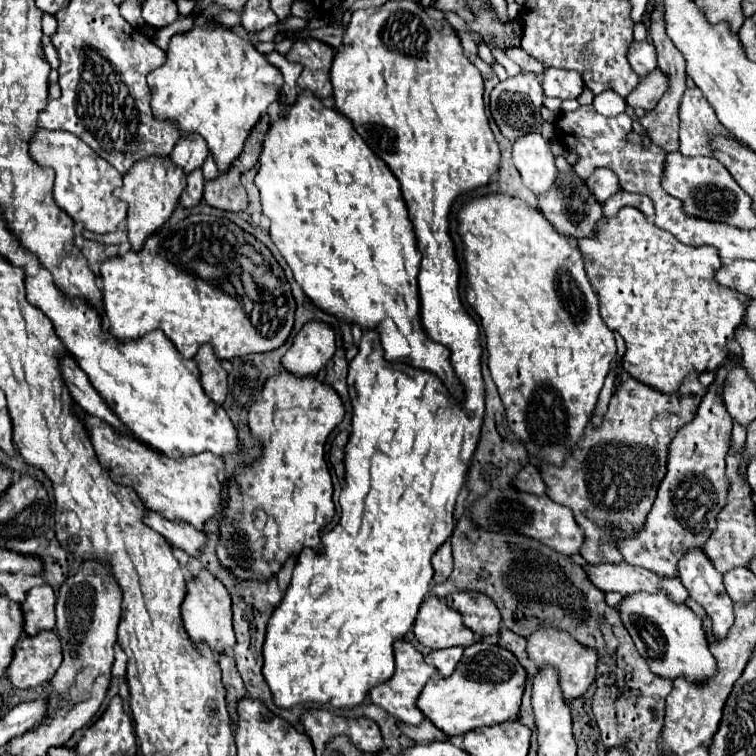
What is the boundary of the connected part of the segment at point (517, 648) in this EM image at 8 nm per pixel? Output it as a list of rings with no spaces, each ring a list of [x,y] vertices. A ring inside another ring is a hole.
[[[501,629],[501,633],[499,633],[499,645],[505,647],[505,649],[509,649],[515,657],[519,657],[519,661],[525,667],[527,673],[531,673],[535,669],[533,663],[527,659],[527,653],[525,653],[525,647],[527,647],[525,637],[519,637],[519,635],[515,635],[509,629]]]

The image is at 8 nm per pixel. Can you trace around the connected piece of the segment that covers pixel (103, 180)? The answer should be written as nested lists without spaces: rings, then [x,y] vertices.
[[[39,129],[31,141],[31,157],[41,167],[55,171],[55,203],[75,221],[91,233],[115,233],[127,217],[127,203],[113,197],[113,191],[121,187],[121,175],[113,165],[105,163],[89,145],[67,131]]]

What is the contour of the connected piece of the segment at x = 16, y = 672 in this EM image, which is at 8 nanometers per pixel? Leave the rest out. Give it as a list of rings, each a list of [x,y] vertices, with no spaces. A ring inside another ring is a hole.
[[[53,631],[37,633],[33,637],[25,635],[15,645],[13,661],[7,667],[7,679],[11,681],[11,685],[15,685],[19,689],[37,687],[37,685],[47,683],[55,675],[55,671],[59,669],[59,665],[61,665],[61,643],[59,643],[59,637]]]

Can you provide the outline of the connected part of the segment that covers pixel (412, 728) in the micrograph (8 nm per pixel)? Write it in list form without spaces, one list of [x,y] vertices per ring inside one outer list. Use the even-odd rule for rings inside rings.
[[[427,719],[421,721],[421,725],[405,725],[405,723],[397,721],[397,727],[401,729],[403,735],[413,739],[415,743],[431,743],[431,741],[445,741],[445,739],[449,739],[443,733],[439,733],[439,729],[433,727],[433,723],[427,721]]]

